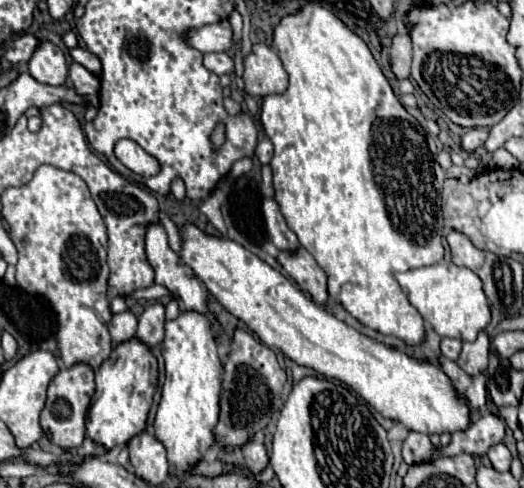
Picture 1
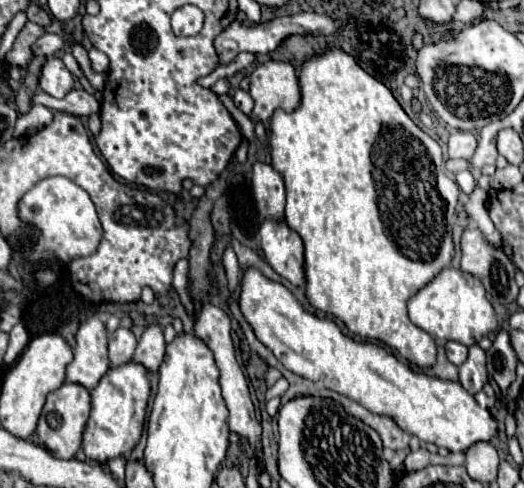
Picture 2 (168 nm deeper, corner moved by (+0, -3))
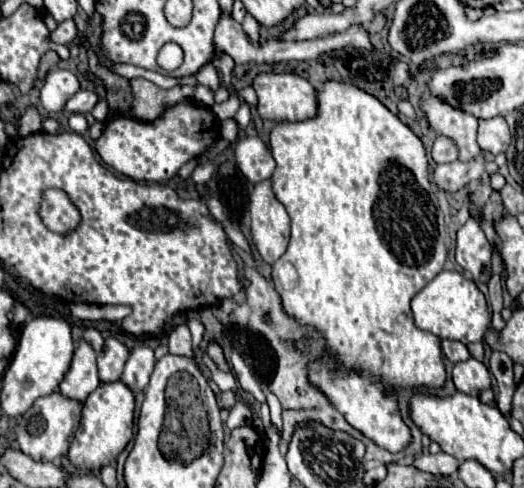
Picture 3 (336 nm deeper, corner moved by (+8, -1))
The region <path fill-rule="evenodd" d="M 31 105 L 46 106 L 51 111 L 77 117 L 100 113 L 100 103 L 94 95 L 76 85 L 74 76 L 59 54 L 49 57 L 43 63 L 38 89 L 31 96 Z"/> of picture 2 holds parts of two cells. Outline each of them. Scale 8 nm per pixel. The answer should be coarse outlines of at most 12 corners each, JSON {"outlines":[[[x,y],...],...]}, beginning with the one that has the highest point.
{"outlines":[[[61,55],[46,59],[38,89],[64,98],[75,85]],[[77,85],[64,98],[43,89],[31,96],[31,105],[88,117],[100,113],[100,103]]]}

